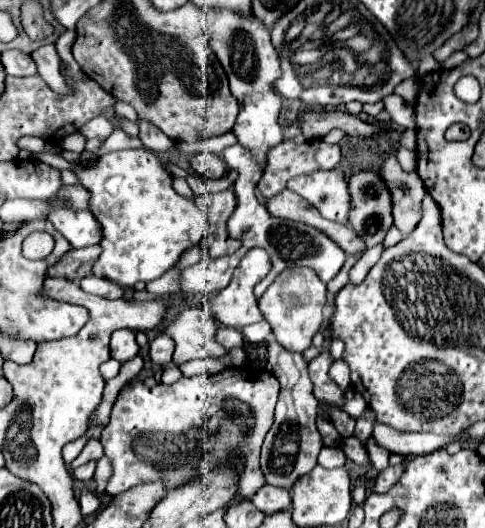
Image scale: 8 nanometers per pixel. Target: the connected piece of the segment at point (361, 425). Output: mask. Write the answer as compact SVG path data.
M359 419L357 427L355 427L355 437L363 443L363 447L367 445L367 439L371 437L371 427L373 427L373 419Z

